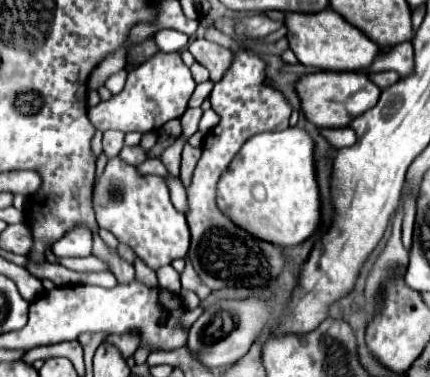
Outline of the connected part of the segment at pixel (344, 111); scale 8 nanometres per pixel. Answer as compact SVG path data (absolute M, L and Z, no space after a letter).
M321 71L315 75L303 75L295 83L295 91L301 99L301 113L307 121L311 121L317 127L323 129L337 129L347 127L351 119L371 109L381 95L381 89L369 81L367 75L361 73L333 73L333 71Z

